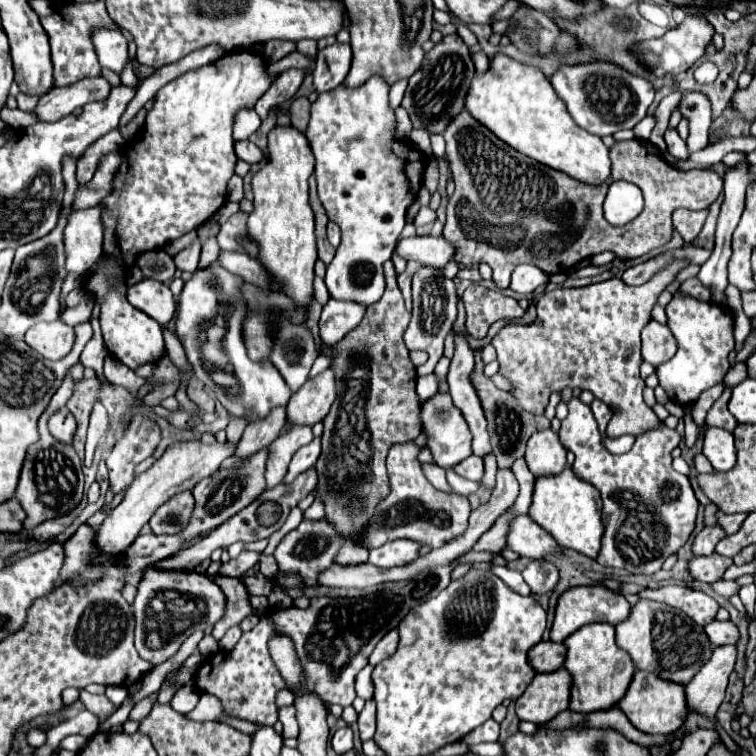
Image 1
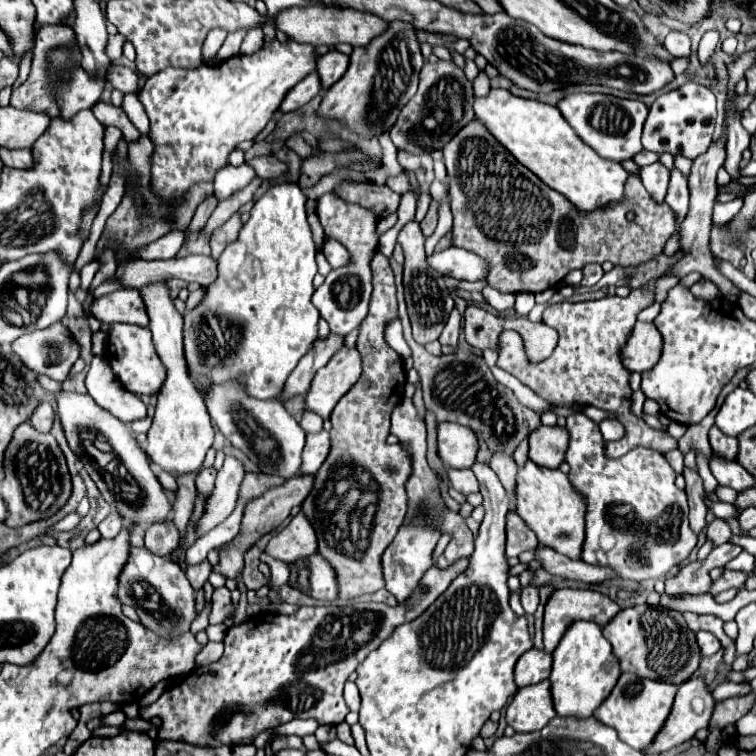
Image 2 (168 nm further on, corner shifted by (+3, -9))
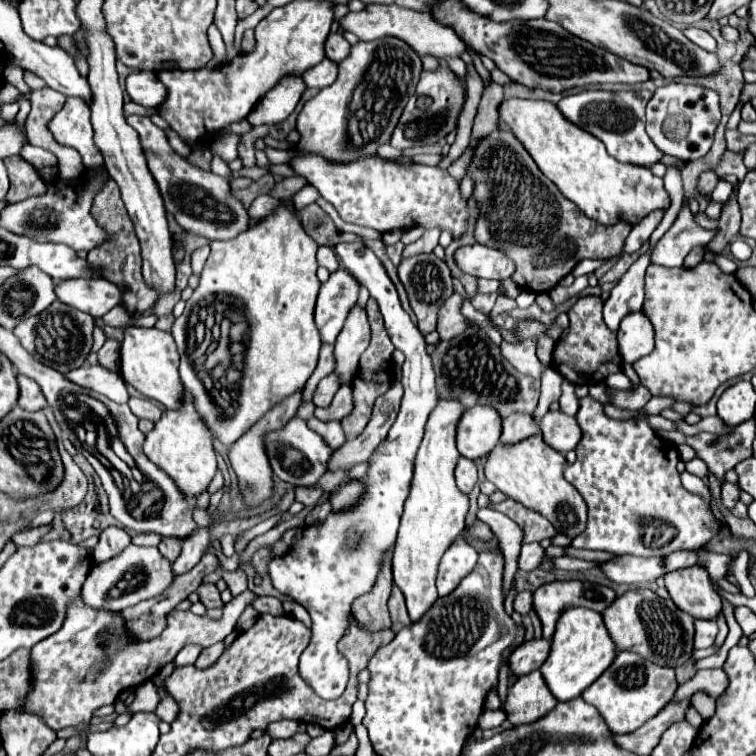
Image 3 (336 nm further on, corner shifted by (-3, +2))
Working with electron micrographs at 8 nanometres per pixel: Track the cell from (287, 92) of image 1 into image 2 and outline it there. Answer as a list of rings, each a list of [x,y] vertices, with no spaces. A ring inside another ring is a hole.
[[[311,72],[309,76],[305,76],[299,84],[295,84],[291,88],[291,92],[283,98],[279,112],[291,112],[291,110],[299,110],[301,106],[305,106],[313,96],[317,96],[321,92],[321,82],[317,72]]]

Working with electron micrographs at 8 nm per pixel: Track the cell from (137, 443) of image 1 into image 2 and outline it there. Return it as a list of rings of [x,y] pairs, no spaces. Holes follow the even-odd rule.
[[[113,508],[111,514],[99,524],[99,532],[103,538],[113,538],[121,530],[121,526],[123,526],[123,516],[117,512],[117,508]]]

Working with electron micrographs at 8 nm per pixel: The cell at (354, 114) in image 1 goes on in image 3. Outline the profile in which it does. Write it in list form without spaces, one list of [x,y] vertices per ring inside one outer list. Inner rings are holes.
[[[345,271],[331,273],[329,281],[321,285],[315,305],[315,325],[321,343],[335,343],[349,309],[357,303],[359,283]]]

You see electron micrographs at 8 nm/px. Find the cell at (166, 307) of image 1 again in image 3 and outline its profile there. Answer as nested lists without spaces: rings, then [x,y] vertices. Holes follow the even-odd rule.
[[[67,279],[55,283],[55,295],[61,303],[103,317],[115,305],[121,305],[121,289],[105,279]]]

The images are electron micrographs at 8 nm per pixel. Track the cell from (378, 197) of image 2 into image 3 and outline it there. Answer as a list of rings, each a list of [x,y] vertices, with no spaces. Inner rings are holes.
[[[297,157],[291,161],[291,167],[313,185],[325,201],[329,201],[339,217],[347,223],[355,223],[361,227],[375,229],[379,233],[389,233],[389,231],[405,231],[413,227],[423,227],[423,229],[439,229],[439,231],[449,231],[453,239],[459,239],[467,231],[469,223],[469,207],[467,207],[467,197],[461,195],[459,181],[453,179],[445,169],[439,167],[429,167],[429,165],[401,165],[395,161],[387,161],[381,157],[371,157],[371,159],[359,159],[353,163],[329,163],[321,157]]]

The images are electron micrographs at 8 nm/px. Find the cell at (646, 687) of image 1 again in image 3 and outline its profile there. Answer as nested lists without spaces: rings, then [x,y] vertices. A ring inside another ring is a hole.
[[[617,651],[615,661],[591,687],[581,693],[581,697],[599,711],[609,731],[617,735],[631,733],[639,729],[647,719],[655,717],[673,699],[675,691],[677,679],[671,667],[659,667],[631,651]]]

